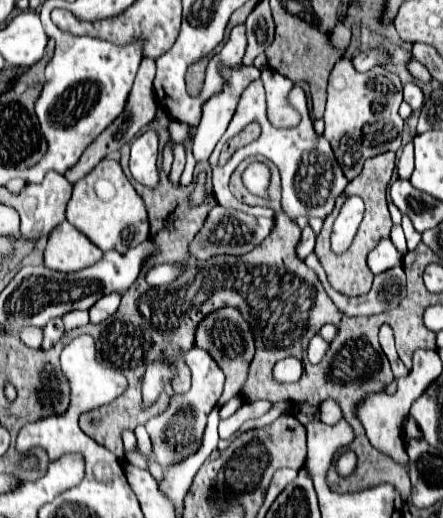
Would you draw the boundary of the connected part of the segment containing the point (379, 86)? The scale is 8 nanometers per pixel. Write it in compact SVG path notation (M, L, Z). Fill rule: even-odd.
M346 57L334 65L328 81L324 137L330 141L334 157L348 181L360 175L366 159L386 151L398 151L402 147L404 121L398 115L400 103L402 83L396 73L390 73L384 67L372 67L366 73L358 73Z

